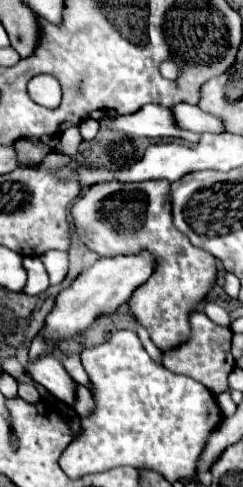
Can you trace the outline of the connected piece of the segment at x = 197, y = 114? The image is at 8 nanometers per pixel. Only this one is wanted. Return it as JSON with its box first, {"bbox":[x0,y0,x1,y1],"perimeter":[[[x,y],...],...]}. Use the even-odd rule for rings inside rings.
{"bbox":[171,103,223,133],"perimeter":[[[179,103],[179,105],[171,107],[171,111],[173,111],[175,123],[179,129],[193,131],[193,133],[221,133],[223,131],[221,119],[215,119],[213,115],[199,111],[199,107],[195,107],[195,105]]]}

